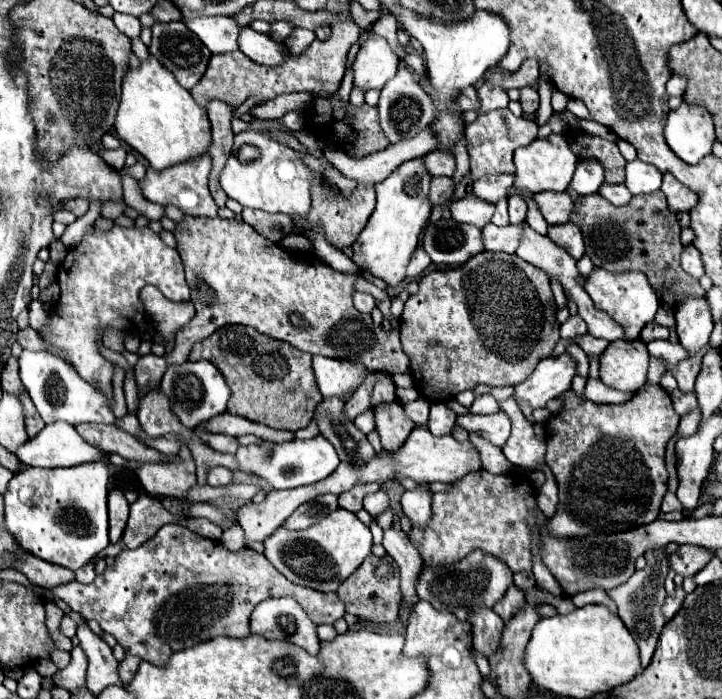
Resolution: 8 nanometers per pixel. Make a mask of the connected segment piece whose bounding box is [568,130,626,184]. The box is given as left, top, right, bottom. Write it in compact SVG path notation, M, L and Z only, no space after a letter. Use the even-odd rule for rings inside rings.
M568 130L570 136L570 148L576 154L578 160L596 160L604 168L606 184L622 184L624 182L624 166L626 160L618 152L616 142L610 142L606 138L586 134L582 130Z

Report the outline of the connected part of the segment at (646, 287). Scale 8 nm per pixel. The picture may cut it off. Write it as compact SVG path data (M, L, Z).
M594 268L594 272L586 278L584 290L590 294L590 298L594 300L594 306L598 310L604 310L606 314L610 314L618 324L622 324L626 336L630 340L638 338L642 328L654 320L656 310L660 308L658 296L654 294L654 288L650 288L650 282L646 280L644 272L638 270L630 270L630 272L608 272L604 268Z

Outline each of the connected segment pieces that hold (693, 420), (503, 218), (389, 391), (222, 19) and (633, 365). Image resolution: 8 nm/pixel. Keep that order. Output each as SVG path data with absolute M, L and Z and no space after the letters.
M696 406L690 414L686 414L686 416L682 416L682 420L680 420L680 426L678 426L678 430L682 432L680 436L690 436L690 434L694 434L696 430L698 430L698 424L700 424L700 418L702 418L702 410Z
M498 200L496 204L496 212L492 216L492 222L496 226L506 226L508 224L508 202L506 200Z
M380 376L374 386L374 392L372 392L372 408L380 406L380 404L394 402L396 400L394 390L396 390L396 386L392 384L392 380L388 376Z
M194 16L186 26L210 48L212 54L224 54L238 48L240 26L230 16Z
M612 342L600 356L600 380L616 390L638 392L646 384L648 348L644 342Z

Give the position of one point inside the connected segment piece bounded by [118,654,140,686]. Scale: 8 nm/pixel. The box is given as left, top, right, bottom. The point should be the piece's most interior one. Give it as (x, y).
(128, 666)

